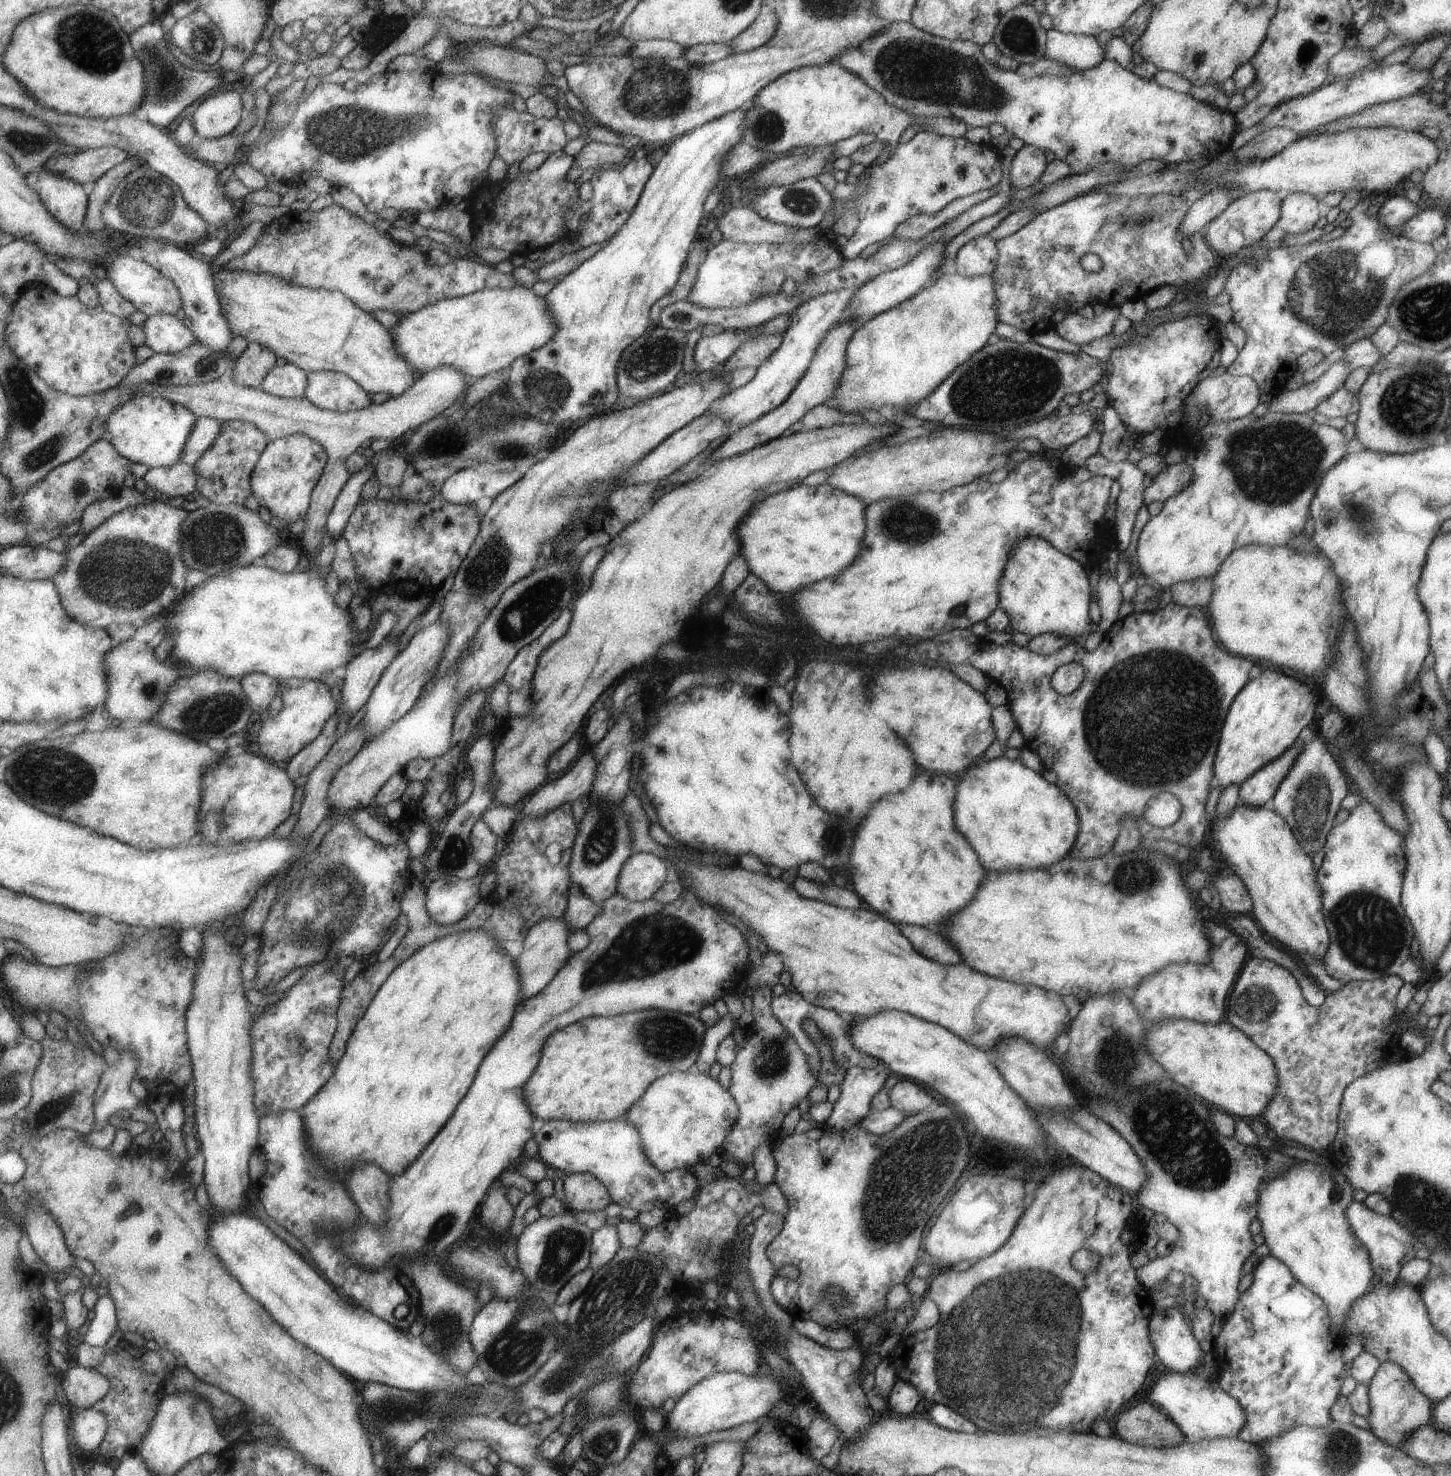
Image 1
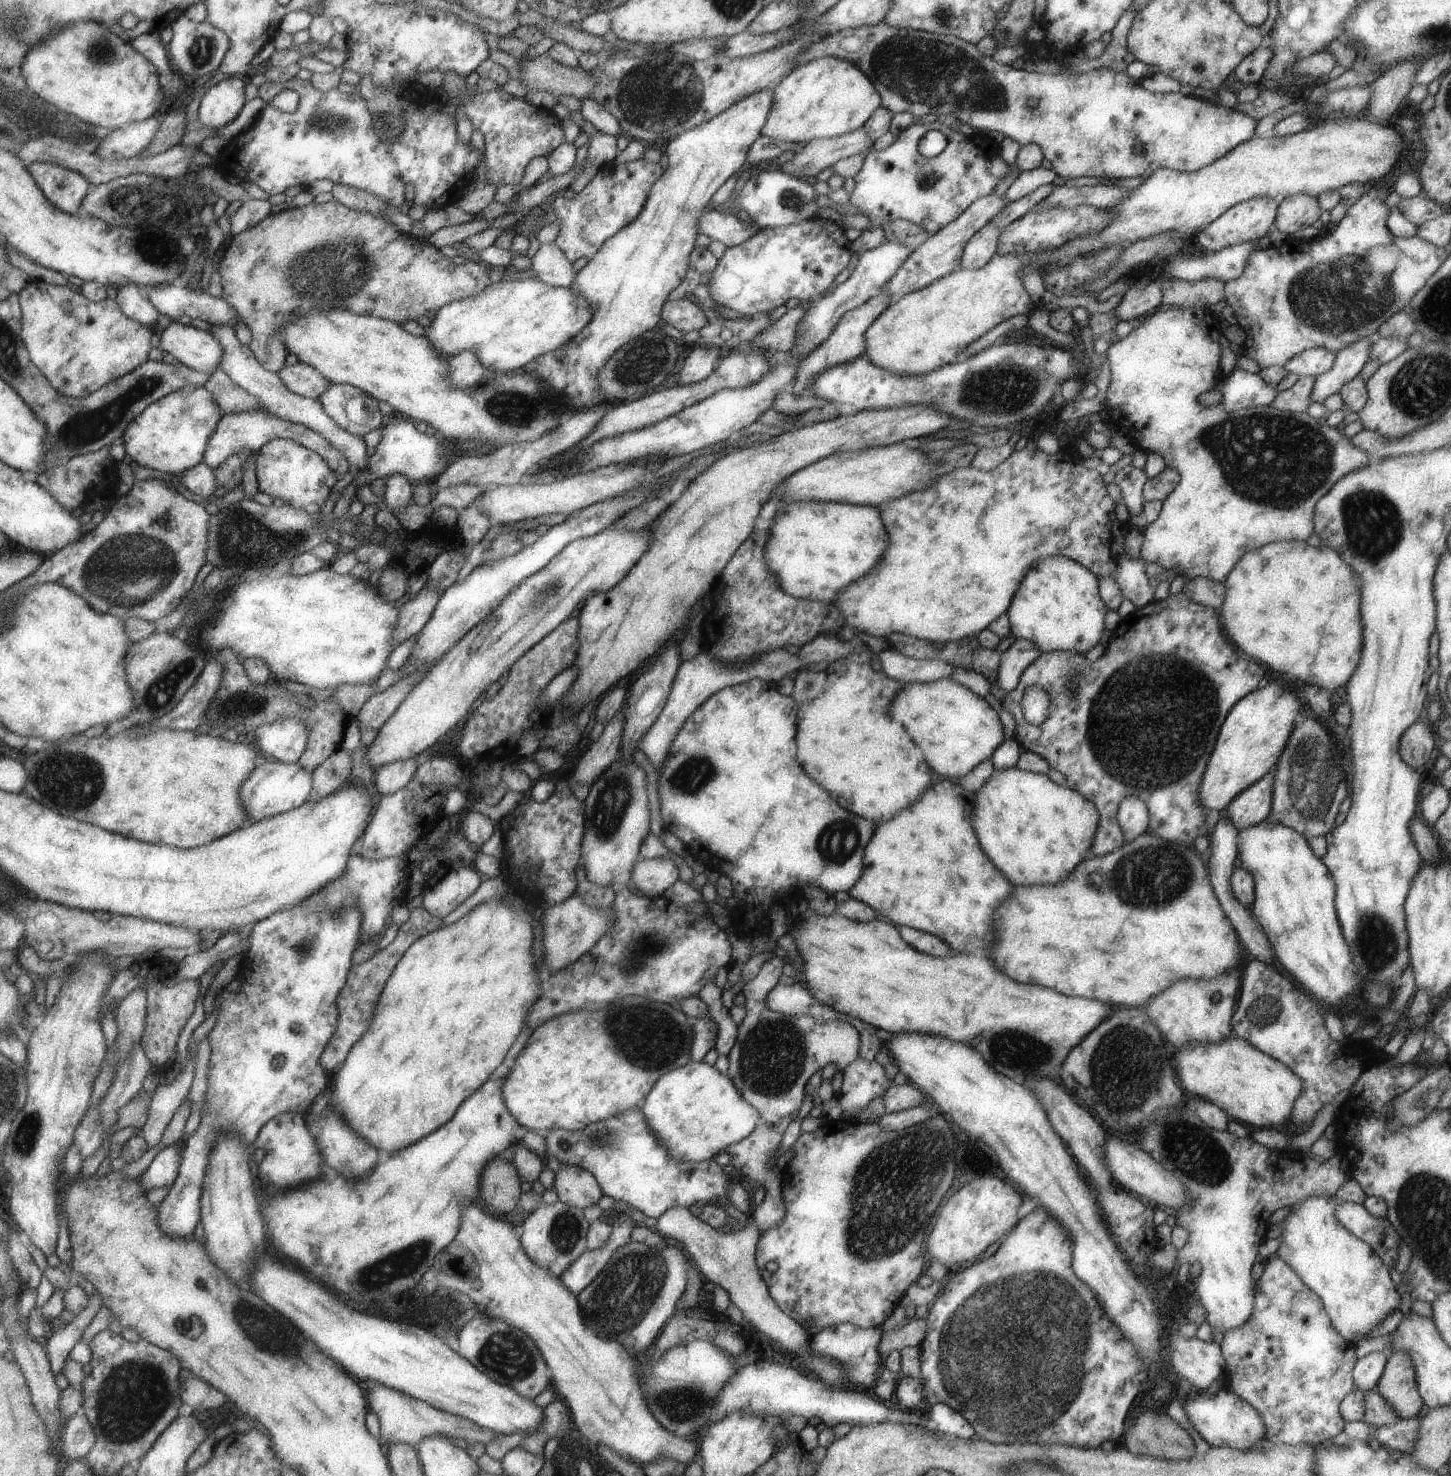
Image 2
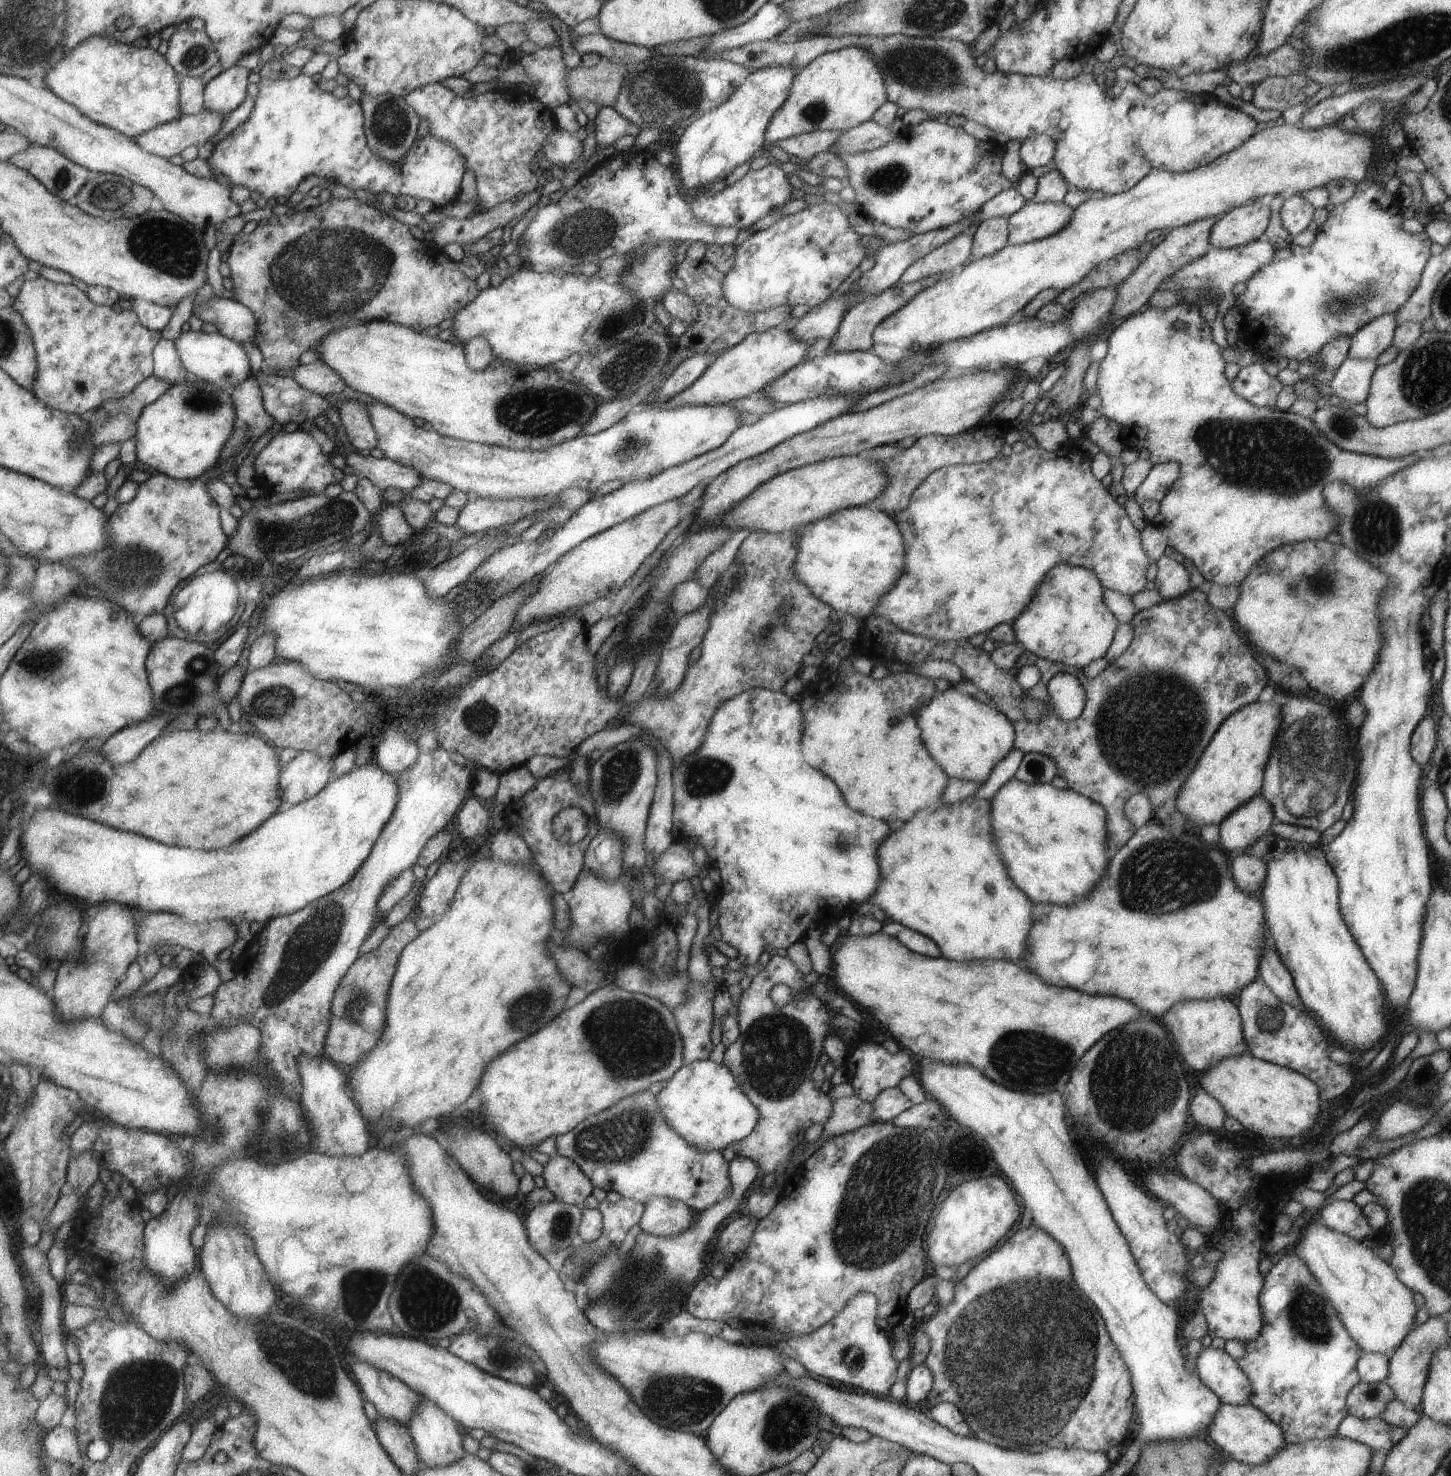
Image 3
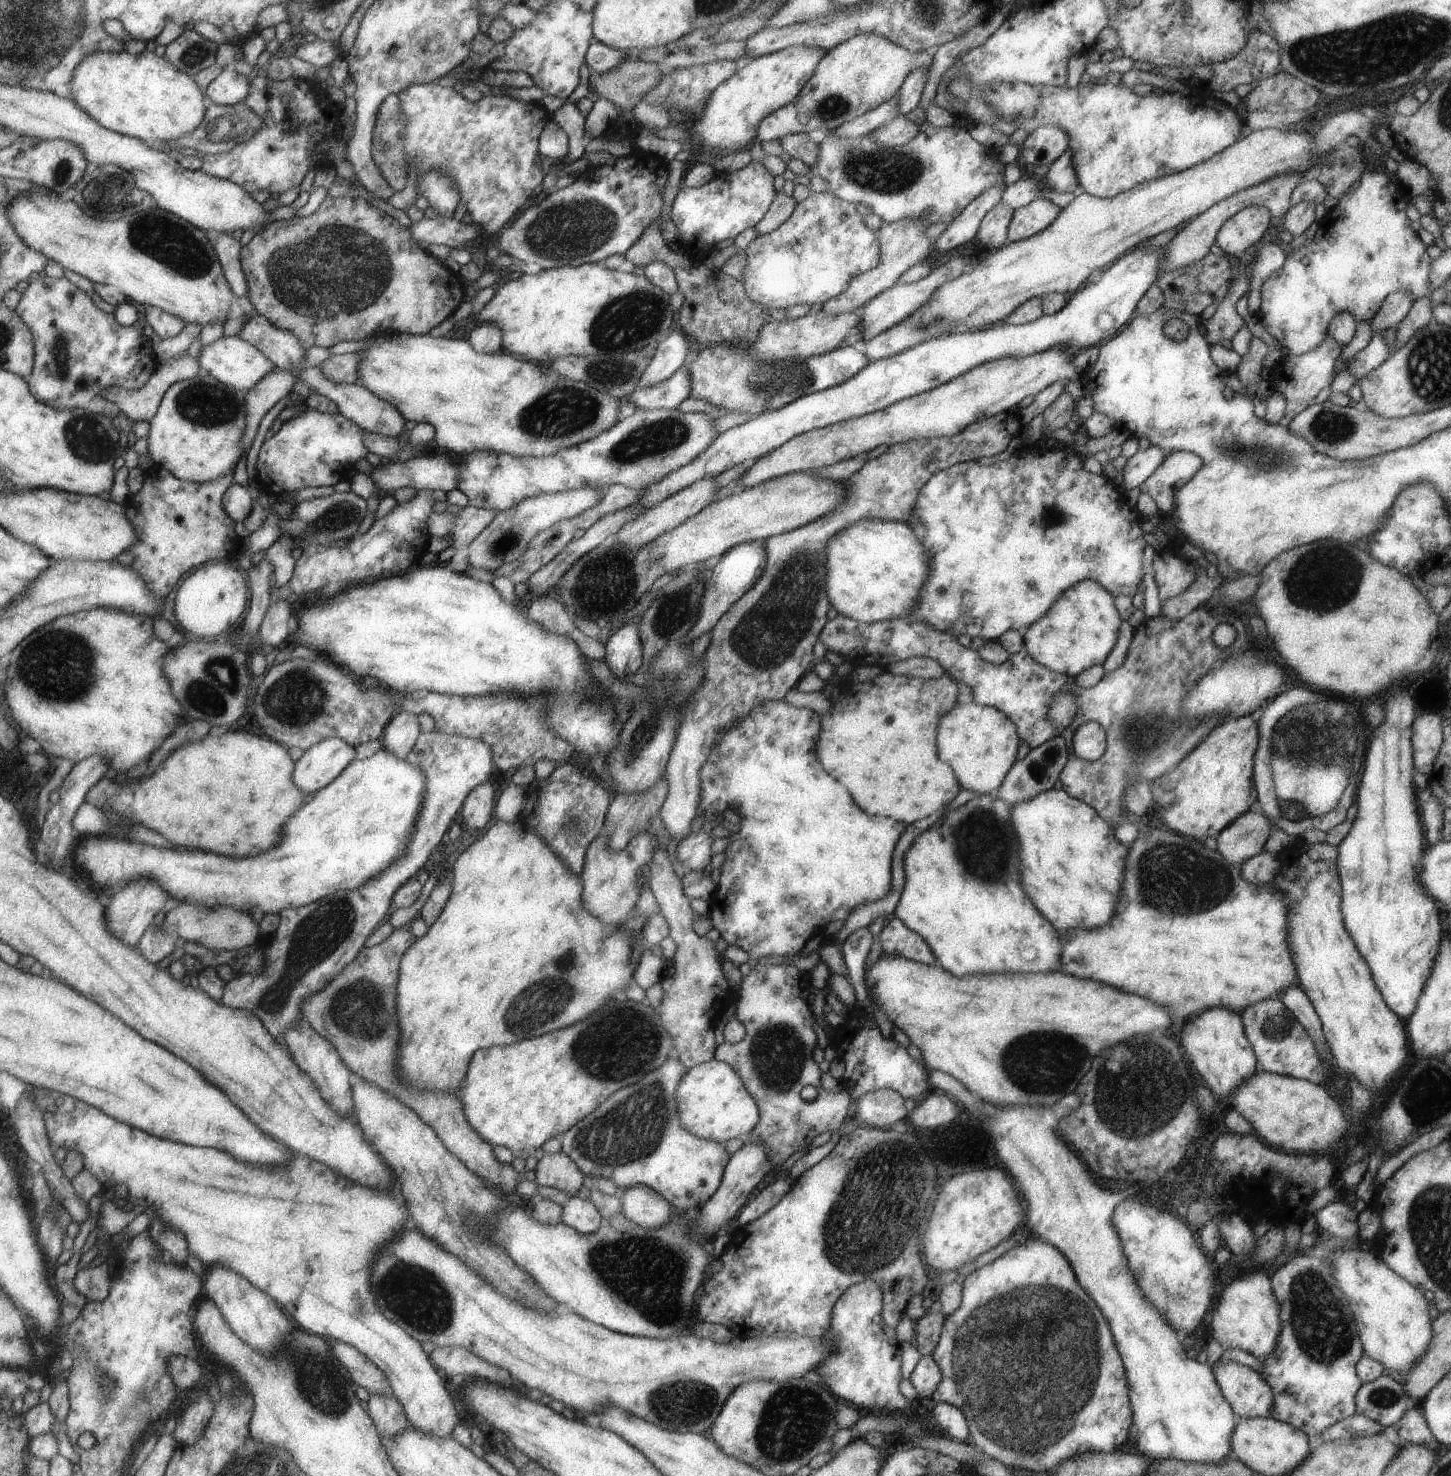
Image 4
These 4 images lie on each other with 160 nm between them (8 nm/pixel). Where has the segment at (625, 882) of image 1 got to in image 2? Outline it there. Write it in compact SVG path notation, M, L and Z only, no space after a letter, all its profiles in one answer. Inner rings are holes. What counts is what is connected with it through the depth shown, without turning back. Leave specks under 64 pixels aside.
M667 857L639 858L631 867L630 883L643 896L655 897L679 879L676 864Z

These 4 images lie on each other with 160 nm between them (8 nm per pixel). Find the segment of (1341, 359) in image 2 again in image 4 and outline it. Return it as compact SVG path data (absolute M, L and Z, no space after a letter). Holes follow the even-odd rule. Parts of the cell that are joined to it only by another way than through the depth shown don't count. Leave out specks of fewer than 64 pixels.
M1395 291L1388 294L1370 320L1372 336L1373 333L1383 334L1387 328L1393 328L1409 312L1412 302L1412 298L1406 291Z

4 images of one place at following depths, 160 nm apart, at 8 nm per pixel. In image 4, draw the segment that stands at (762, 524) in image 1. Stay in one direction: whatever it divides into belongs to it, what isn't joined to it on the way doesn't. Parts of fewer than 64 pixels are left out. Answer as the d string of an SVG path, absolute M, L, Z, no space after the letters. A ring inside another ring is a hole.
M859 519L832 534L824 546L824 589L839 615L860 623L904 617L928 573L924 546L904 522Z

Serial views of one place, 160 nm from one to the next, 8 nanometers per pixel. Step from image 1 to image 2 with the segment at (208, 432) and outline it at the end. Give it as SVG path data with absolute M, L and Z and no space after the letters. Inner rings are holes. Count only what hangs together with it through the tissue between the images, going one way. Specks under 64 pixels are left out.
M249 410L249 412L235 412L235 414L227 414L221 420L221 424L217 426L217 432L211 436L209 448L205 450L203 463L207 464L211 469L219 468L229 456L239 454L244 451L257 452L267 442L273 439L293 440L296 444L305 446L308 450L319 454L329 464L329 468L337 474L337 480L341 480L343 475L349 470L343 454L335 452L335 448L331 444L327 444L321 438L321 434L317 435L313 430L307 430L305 426L297 425L285 420L281 420L273 415L267 414L263 410Z

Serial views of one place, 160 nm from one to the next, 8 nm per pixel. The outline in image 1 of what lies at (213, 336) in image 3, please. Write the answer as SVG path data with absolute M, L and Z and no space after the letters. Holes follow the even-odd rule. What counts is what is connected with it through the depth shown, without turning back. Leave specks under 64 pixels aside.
M172 314L150 316L141 328L146 337L145 345L156 353L181 352L199 341L190 327Z

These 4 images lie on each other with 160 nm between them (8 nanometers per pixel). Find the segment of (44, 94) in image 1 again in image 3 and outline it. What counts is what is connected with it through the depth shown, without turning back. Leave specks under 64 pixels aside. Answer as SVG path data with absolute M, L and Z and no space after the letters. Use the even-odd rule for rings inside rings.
M90 36L68 52L56 65L53 65L44 78L44 86L51 89L69 104L80 108L91 120L117 129L128 137L137 138L160 124L177 120L182 114L180 109L180 82L173 65L153 48L137 48L113 37Z

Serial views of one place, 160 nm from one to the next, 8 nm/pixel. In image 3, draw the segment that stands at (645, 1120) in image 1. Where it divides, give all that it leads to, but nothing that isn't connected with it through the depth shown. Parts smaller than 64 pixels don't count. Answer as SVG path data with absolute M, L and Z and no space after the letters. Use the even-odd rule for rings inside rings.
M705 1059L682 1065L655 1095L665 1124L699 1152L719 1151L745 1138L757 1124L758 1110L741 1092L723 1063Z

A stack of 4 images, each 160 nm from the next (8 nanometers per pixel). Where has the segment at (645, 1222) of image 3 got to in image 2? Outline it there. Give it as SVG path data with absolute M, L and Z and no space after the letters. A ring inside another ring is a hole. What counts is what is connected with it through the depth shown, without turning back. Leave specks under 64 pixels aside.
M673 1206L655 1217L651 1224L651 1229L661 1238L679 1245L709 1282L727 1292L730 1303L741 1311L749 1326L752 1324L757 1333L762 1334L768 1341L777 1342L781 1348L797 1354L797 1358L809 1370L810 1376L833 1390L858 1390L847 1380L845 1370L835 1360L809 1352L810 1336L805 1332L805 1328L801 1328L799 1324L789 1319L789 1316L785 1316L769 1296L765 1282L759 1276L754 1258L760 1233L752 1219L751 1222L745 1222L740 1230L723 1234L720 1230L714 1230L699 1218L695 1218L689 1212L689 1207Z

